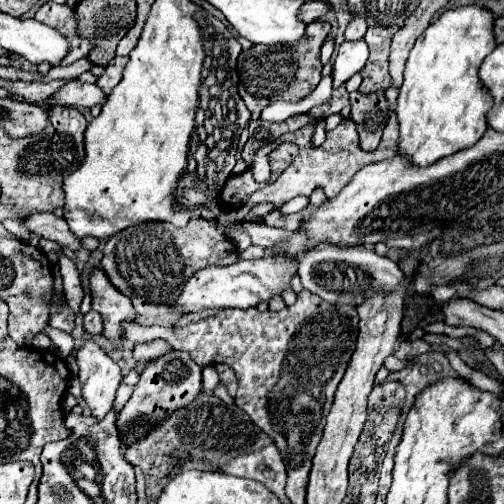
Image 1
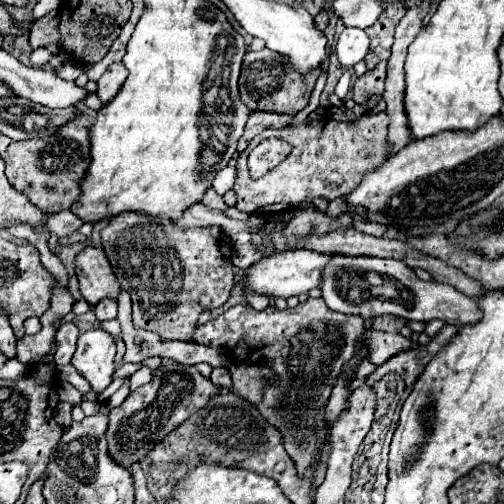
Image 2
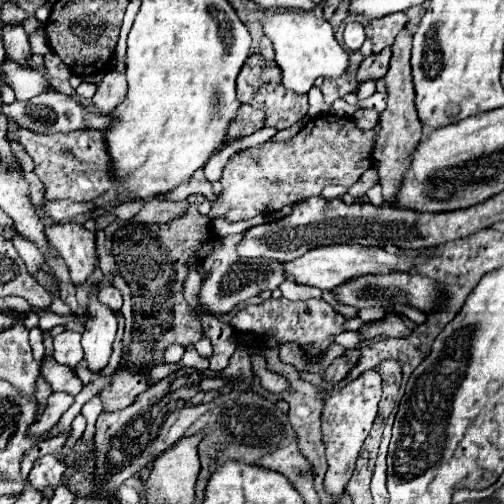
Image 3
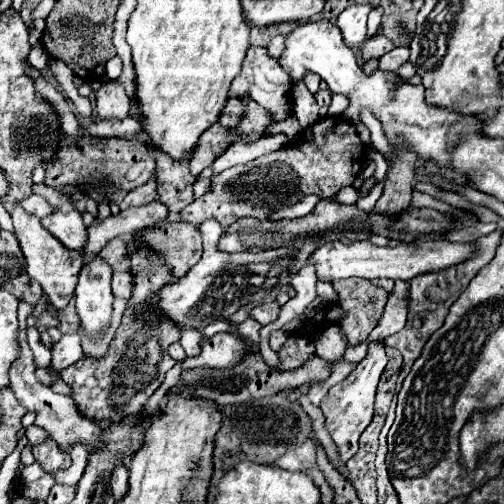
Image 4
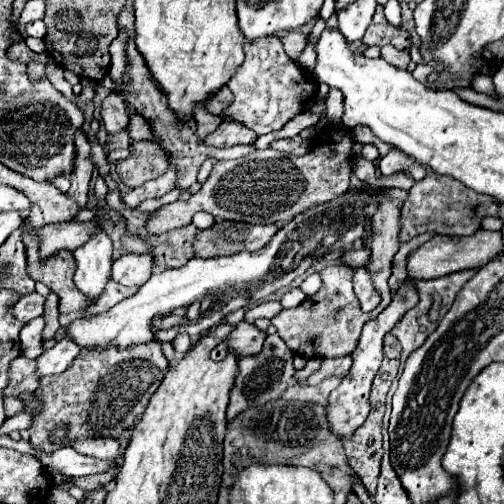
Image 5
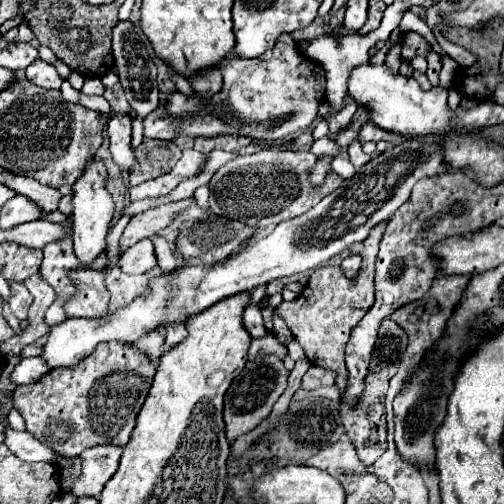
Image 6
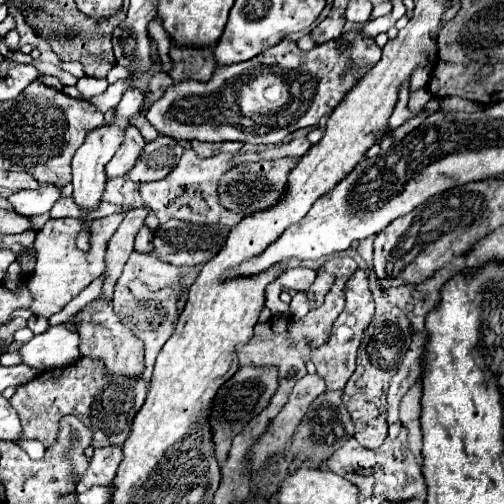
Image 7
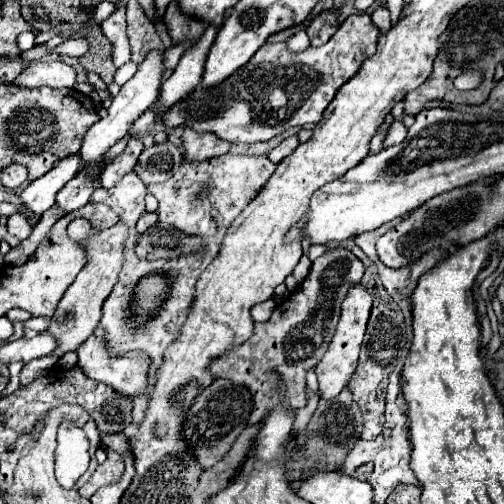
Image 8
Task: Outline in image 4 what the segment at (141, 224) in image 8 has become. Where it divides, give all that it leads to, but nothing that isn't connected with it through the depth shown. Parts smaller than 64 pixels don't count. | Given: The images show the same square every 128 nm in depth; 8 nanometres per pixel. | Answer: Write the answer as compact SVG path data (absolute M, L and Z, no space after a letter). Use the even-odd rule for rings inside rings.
M116 270L112 278L112 292L120 298L130 298L132 294L132 272L128 270Z

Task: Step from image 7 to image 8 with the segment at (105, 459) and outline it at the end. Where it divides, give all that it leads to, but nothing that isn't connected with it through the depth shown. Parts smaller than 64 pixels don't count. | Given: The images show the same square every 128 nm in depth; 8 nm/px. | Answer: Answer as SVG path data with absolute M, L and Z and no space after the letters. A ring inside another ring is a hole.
M108 450L106 454L108 454L106 462L104 462L104 464L98 464L96 472L92 474L92 478L78 490L80 496L92 498L98 486L114 484L114 482L118 482L120 476L124 474L124 460L122 460L122 456L120 456L118 452L112 452L112 450Z

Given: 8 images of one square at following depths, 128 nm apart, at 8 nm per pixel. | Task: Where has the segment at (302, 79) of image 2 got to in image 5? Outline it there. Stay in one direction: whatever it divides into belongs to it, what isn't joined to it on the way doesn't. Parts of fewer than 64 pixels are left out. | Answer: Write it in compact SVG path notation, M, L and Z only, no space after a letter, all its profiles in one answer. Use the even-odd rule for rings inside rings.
M222 120L218 132L220 134L216 134L216 130L212 134L208 134L204 138L204 144L214 146L214 148L228 148L234 144L252 144L258 138L254 132L250 132L248 128L244 128L242 124L232 122L232 120Z

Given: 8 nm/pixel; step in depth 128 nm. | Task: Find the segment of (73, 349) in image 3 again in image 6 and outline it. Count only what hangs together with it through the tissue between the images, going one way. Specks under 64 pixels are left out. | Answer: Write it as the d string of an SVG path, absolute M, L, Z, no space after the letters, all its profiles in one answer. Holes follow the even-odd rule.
M24 358L12 368L10 380L14 384L32 384L32 382L40 380L40 376L44 376L48 370L50 368L46 366L44 360L40 360L40 358Z

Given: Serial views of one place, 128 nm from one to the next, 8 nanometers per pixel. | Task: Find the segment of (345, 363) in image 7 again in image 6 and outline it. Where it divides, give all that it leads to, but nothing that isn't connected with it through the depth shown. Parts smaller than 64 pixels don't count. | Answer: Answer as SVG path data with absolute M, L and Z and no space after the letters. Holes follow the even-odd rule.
M378 224L372 228L372 234L364 240L362 256L362 268L356 276L356 280L342 276L342 270L338 266L320 266L310 274L308 284L292 302L282 302L276 310L286 318L288 328L302 344L308 360L320 368L332 370L336 374L336 388L344 390L348 384L348 370L344 364L344 346L350 338L352 328L364 318L368 308L374 304L374 260L378 254L378 244L382 238L386 224Z

